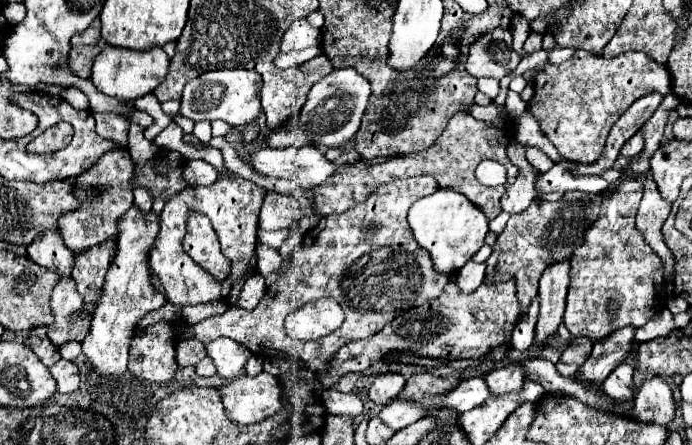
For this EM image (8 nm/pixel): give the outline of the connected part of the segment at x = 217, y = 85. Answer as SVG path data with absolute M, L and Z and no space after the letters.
M221 69L221 71L207 71L197 79L191 79L181 97L179 115L191 121L227 121L229 125L247 125L255 121L261 113L259 101L261 89L261 75L249 69Z

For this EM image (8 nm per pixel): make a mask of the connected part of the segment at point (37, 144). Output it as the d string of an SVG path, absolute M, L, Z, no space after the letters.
M62 121L53 127L49 127L47 131L43 131L39 137L35 137L31 143L29 143L29 147L27 147L27 151L29 153L35 154L44 154L56 152L63 147L67 147L71 142L73 136L73 130L69 125L62 125Z

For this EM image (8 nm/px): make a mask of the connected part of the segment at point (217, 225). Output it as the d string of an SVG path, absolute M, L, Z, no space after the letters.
M237 175L233 179L221 177L215 185L211 187L193 187L193 205L203 207L203 213L211 219L211 225L221 241L221 253L231 261L231 275L221 283L221 297L227 299L231 285L245 275L253 275L257 271L257 257L255 257L255 233L257 233L257 217L261 209L265 189L259 185L245 181Z

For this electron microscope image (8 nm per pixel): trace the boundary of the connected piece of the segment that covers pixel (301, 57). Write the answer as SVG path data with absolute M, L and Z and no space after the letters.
M313 45L309 49L303 49L302 51L292 51L288 53L280 52L276 58L276 66L284 66L284 68L300 65L317 55L321 55L321 45Z

